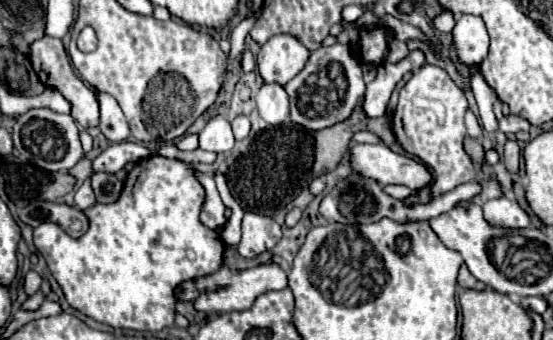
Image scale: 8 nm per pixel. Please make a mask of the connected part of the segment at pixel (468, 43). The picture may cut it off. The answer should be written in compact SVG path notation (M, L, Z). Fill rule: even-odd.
M462 16L452 30L452 44L462 66L478 68L488 54L488 32L480 16Z

